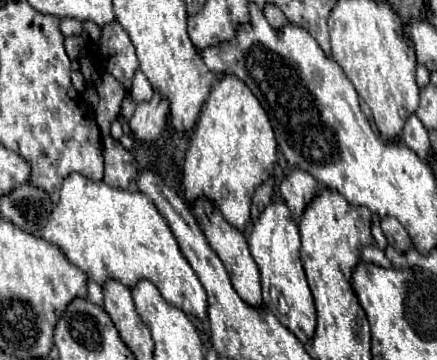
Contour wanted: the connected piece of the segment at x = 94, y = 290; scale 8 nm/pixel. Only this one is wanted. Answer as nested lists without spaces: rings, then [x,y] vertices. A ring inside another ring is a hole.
[[[88,280],[88,300],[92,300],[94,304],[100,304],[102,306],[102,298],[104,298],[104,294],[102,294],[102,286],[100,284],[96,284],[94,280]]]

